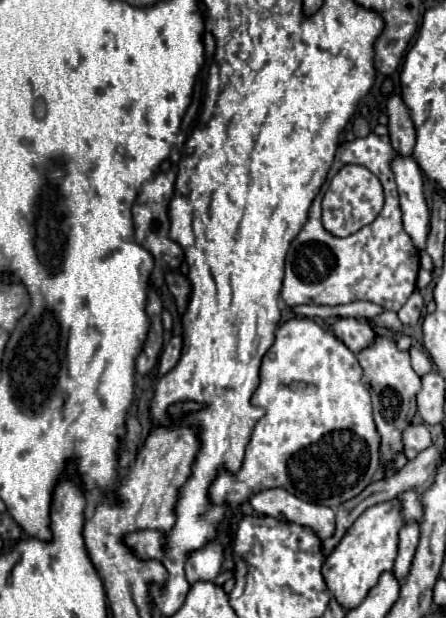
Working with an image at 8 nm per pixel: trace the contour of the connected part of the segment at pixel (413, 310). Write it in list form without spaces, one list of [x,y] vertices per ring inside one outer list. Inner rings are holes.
[[[413,293],[409,301],[399,309],[399,319],[403,321],[403,325],[415,325],[421,317],[421,309],[423,309],[423,297],[419,293]]]

